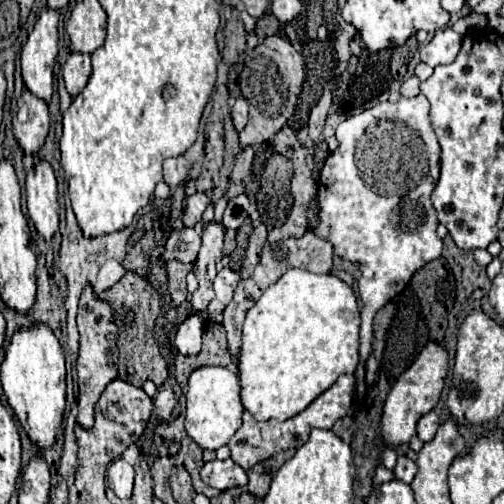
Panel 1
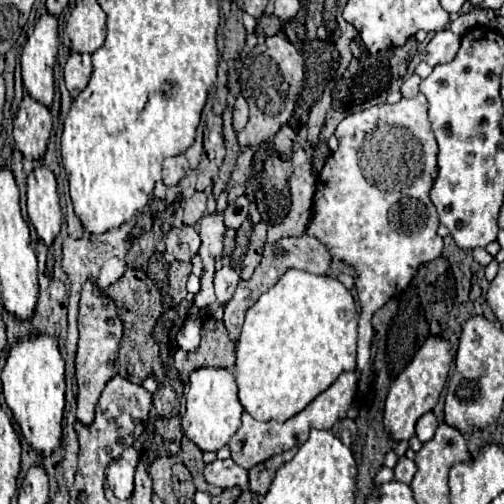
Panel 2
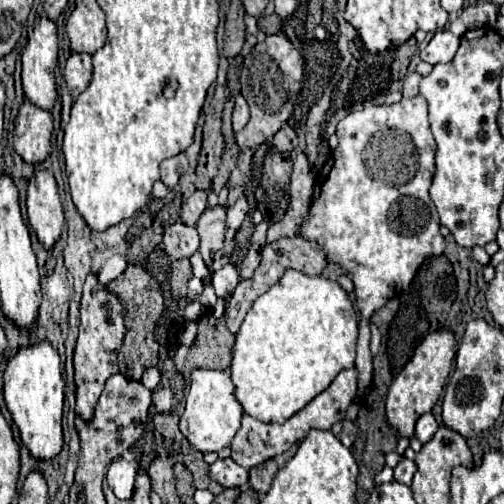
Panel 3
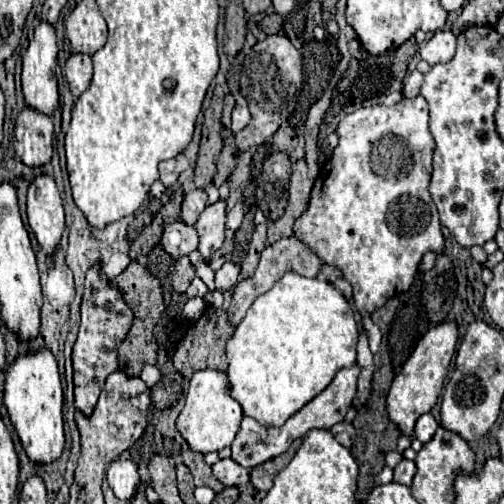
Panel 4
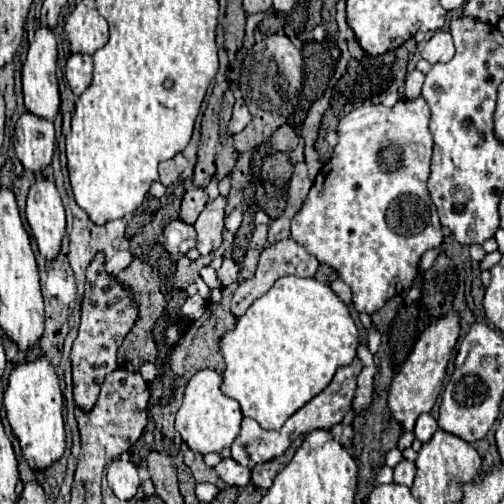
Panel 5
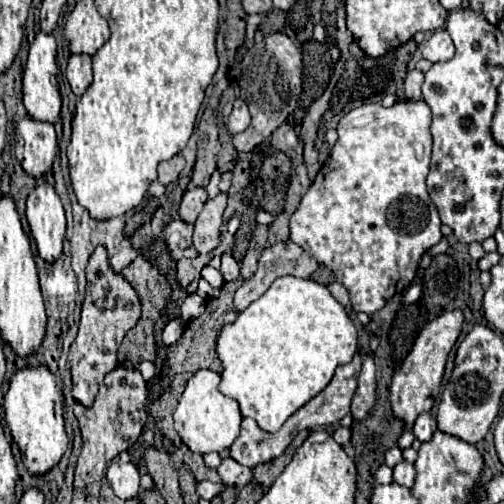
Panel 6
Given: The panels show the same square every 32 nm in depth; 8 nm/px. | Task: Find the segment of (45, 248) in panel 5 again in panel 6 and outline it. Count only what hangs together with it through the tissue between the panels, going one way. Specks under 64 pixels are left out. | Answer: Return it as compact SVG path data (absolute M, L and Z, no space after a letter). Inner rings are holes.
M38 182L30 192L26 202L26 220L40 258L44 262L56 262L64 248L66 218L62 202L50 184Z

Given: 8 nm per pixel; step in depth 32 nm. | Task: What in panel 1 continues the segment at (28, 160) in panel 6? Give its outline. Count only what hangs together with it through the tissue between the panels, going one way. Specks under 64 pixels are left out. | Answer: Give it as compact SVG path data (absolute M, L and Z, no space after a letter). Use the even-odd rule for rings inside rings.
M24 90L18 100L18 112L12 118L14 138L24 154L38 154L50 130L50 114L44 100Z

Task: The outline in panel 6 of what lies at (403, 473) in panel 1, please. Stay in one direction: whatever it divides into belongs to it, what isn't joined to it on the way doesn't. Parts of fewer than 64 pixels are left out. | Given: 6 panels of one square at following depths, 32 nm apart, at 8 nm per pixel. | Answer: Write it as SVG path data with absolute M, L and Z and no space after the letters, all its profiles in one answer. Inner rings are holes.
M400 462L394 466L394 482L396 484L402 484L406 488L412 488L414 484L414 478L416 478L416 470L414 470L414 464L408 464L408 462Z

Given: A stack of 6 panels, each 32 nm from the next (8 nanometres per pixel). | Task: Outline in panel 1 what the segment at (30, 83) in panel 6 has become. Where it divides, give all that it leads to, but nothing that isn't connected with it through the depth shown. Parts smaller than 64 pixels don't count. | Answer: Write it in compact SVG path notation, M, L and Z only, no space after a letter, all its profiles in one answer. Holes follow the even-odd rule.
M46 10L38 18L28 42L22 48L24 86L44 102L54 92L54 62L58 56L58 12Z

